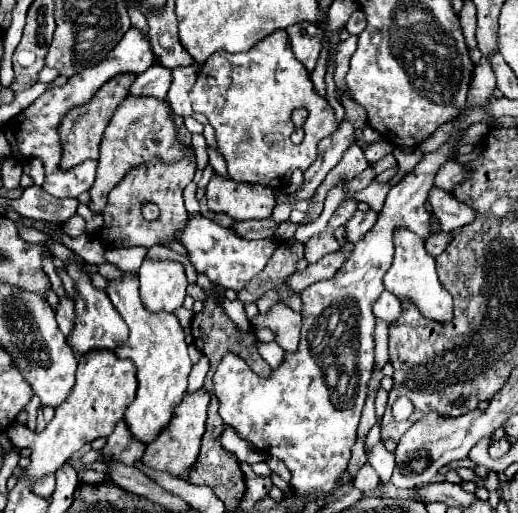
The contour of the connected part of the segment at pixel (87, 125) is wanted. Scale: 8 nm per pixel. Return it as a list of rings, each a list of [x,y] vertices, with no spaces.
[[[116,75],[114,79],[110,79],[106,85],[102,85],[98,89],[98,93],[84,105],[80,107],[72,107],[60,127],[58,127],[58,135],[62,139],[62,159],[60,159],[60,169],[68,171],[72,169],[74,165],[86,161],[86,159],[98,159],[98,145],[100,145],[100,139],[102,139],[102,133],[112,117],[112,113],[116,111],[116,107],[124,101],[124,97],[128,95],[128,89],[132,85],[136,77],[132,75]]]

